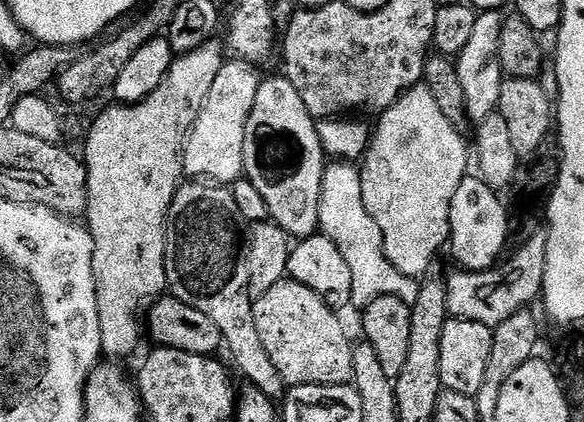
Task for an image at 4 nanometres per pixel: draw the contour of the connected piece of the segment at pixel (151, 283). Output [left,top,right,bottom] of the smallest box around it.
[83,41,223,361]

